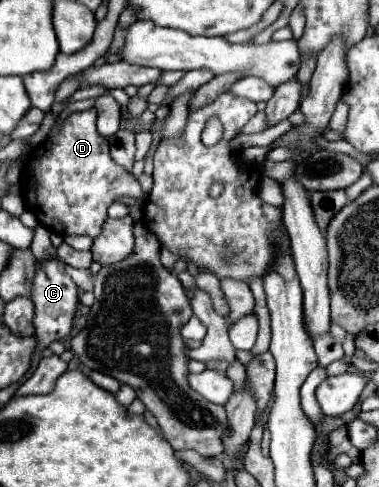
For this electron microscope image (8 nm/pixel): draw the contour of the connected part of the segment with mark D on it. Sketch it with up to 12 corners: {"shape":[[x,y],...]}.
{"shape":[[97,111],[33,151],[22,191],[51,233],[97,237],[147,197],[109,155]]}

